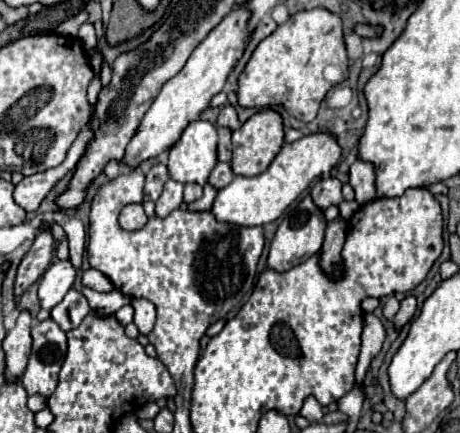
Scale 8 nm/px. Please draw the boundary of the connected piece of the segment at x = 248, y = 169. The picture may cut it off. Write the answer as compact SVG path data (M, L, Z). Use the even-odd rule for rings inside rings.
M273 109L255 113L241 129L233 131L233 161L235 175L255 177L263 173L283 145L281 115Z

